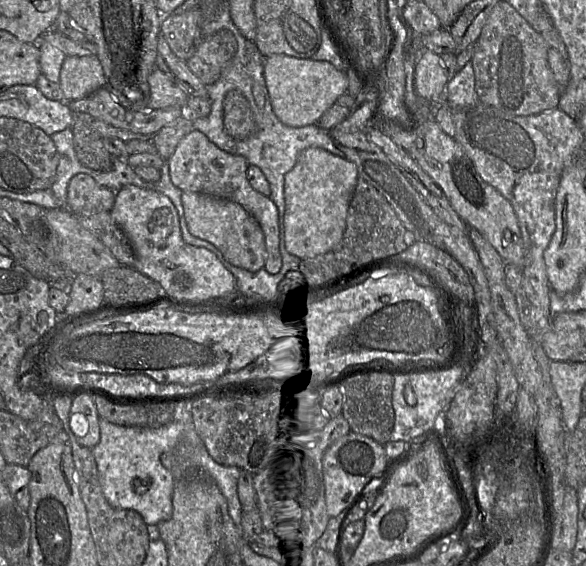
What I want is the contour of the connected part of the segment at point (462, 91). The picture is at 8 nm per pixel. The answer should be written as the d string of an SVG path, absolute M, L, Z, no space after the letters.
M471 61L450 78L447 87L448 104L452 109L472 107L479 103Z

